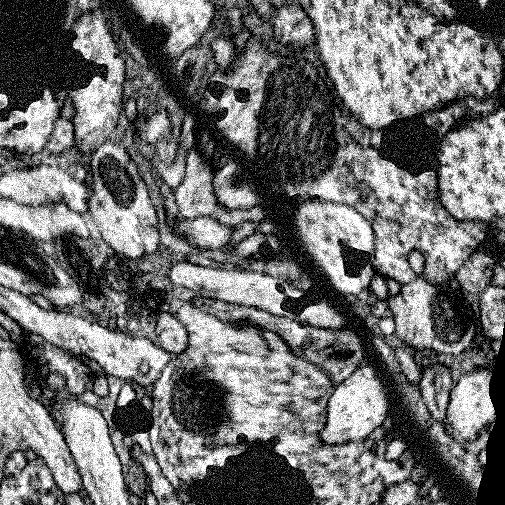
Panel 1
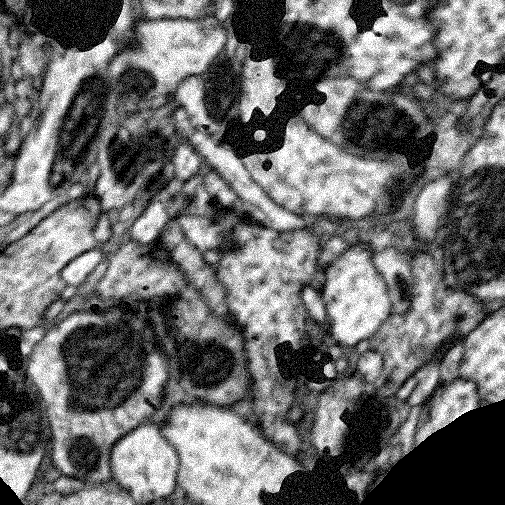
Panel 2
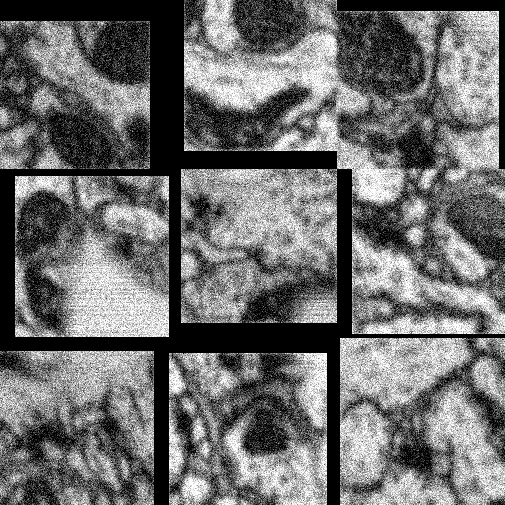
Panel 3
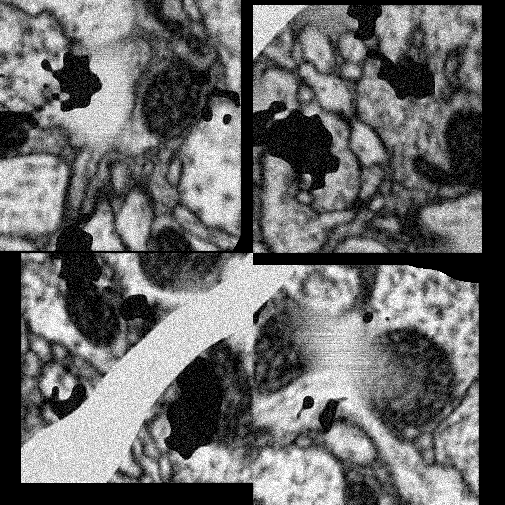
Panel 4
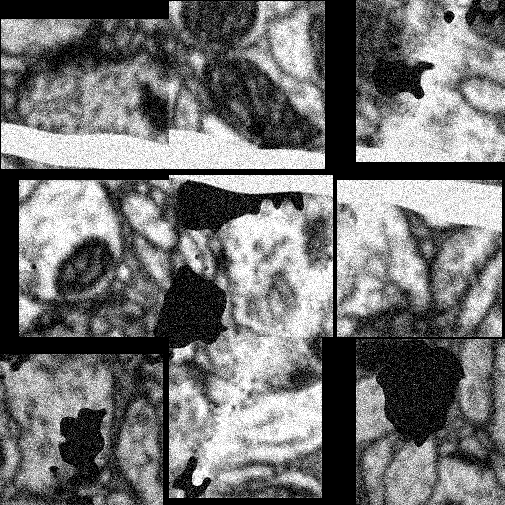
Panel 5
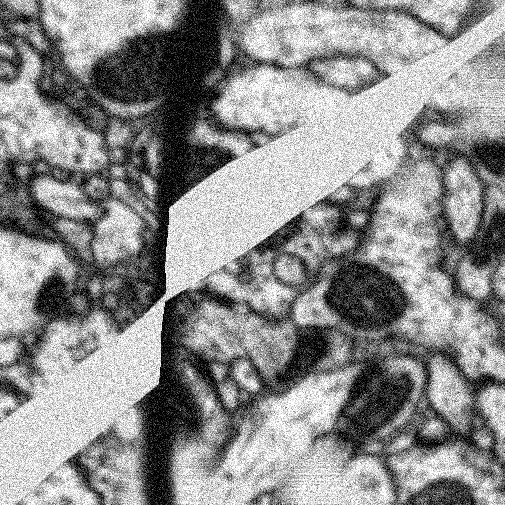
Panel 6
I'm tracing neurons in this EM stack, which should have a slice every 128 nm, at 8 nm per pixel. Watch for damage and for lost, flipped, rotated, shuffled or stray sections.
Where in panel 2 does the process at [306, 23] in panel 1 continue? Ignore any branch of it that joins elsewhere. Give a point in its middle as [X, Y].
[428, 205]

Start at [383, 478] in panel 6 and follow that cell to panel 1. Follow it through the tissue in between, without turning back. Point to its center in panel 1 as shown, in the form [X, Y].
[364, 397]

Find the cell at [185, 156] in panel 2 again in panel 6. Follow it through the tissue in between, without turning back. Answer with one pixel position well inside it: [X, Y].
[64, 199]

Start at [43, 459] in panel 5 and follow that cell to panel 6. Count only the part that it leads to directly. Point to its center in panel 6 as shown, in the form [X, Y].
[76, 356]

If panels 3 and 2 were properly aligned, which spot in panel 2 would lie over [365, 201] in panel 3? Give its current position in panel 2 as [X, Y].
[331, 314]

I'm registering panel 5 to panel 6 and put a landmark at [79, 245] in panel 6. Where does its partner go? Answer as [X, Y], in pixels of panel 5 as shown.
[123, 245]

